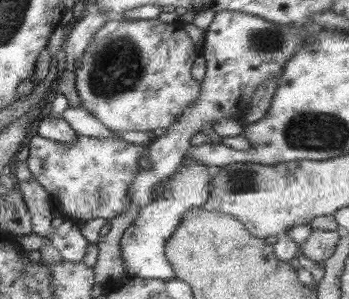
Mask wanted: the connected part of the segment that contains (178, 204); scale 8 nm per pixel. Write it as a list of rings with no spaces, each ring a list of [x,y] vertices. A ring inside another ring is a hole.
[[[184,158],[176,177],[163,183],[163,190],[158,198],[140,209],[120,241],[120,248],[123,249],[121,257],[125,262],[128,276],[165,281],[177,277],[173,264],[170,264],[169,257],[166,256],[166,243],[176,232],[176,228],[181,226],[187,212],[202,207],[211,198],[213,178],[210,176],[209,168],[210,166],[206,166],[201,160]]]

